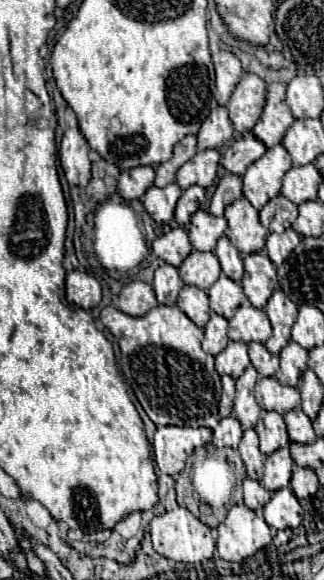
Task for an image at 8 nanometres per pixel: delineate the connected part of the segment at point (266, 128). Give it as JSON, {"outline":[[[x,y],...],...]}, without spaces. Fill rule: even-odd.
{"outline":[[[273,82],[267,86],[265,96],[265,108],[259,116],[257,124],[253,126],[253,134],[267,146],[275,146],[283,140],[285,130],[293,124],[293,114],[289,112],[289,106],[285,104],[285,84]]]}

